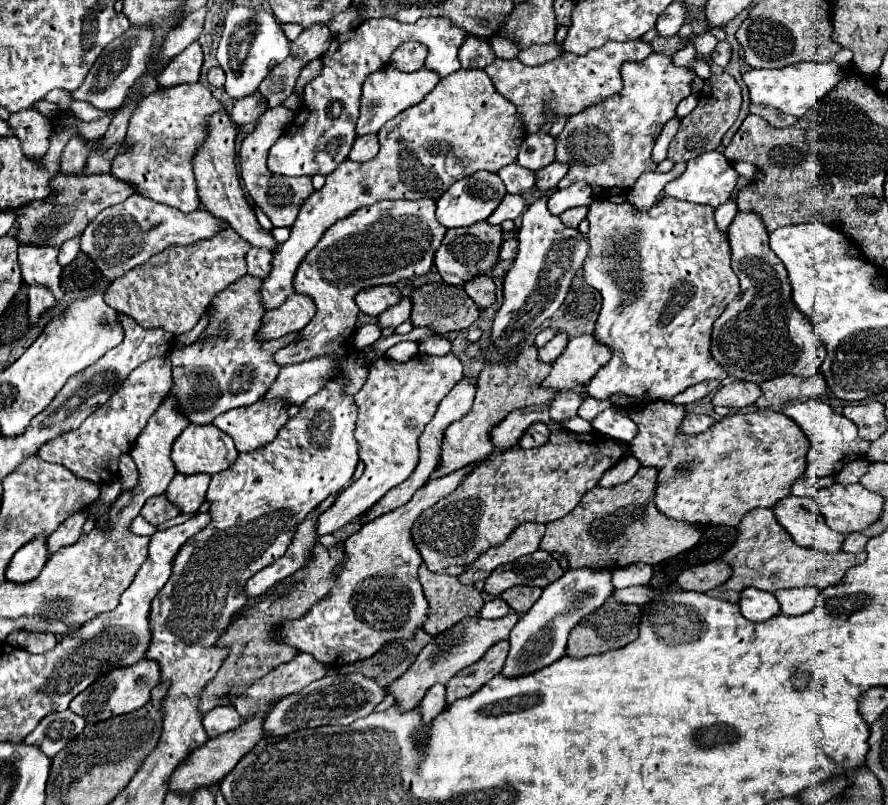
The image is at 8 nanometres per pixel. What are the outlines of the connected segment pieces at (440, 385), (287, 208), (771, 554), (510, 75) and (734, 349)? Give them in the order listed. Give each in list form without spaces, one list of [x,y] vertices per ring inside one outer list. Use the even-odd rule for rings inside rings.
[[[452,352],[444,356],[416,354],[408,362],[382,356],[370,366],[366,384],[356,394],[358,422],[354,434],[366,470],[338,494],[338,500],[320,516],[318,536],[332,534],[350,524],[358,514],[370,510],[388,490],[402,484],[414,472],[418,464],[418,438],[434,416],[440,400],[462,376],[462,364]]]
[[[270,108],[266,110],[254,124],[254,130],[244,138],[242,148],[240,148],[240,176],[242,182],[256,206],[262,208],[262,212],[270,218],[274,226],[292,226],[300,206],[312,196],[312,178],[302,176],[302,178],[288,178],[288,176],[276,176],[266,168],[266,156],[270,146],[286,132],[286,128],[292,124],[294,114],[288,108]]]
[[[762,508],[762,510],[752,510],[744,516],[744,520],[738,524],[738,538],[734,546],[724,552],[722,560],[730,564],[732,578],[724,582],[720,588],[710,590],[708,596],[738,604],[740,592],[748,586],[754,586],[758,590],[768,590],[768,592],[776,592],[780,588],[800,588],[800,586],[816,586],[824,590],[828,586],[838,584],[854,564],[862,564],[862,560],[866,560],[866,554],[864,552],[824,554],[814,548],[802,548],[790,538],[786,528],[782,528],[772,508]]]
[[[630,40],[630,42],[610,42],[604,44],[598,50],[590,50],[584,56],[576,56],[572,52],[562,52],[556,60],[550,60],[540,66],[526,66],[518,58],[514,60],[494,60],[490,66],[484,68],[484,72],[490,76],[494,88],[498,88],[500,94],[504,94],[512,104],[516,104],[526,132],[538,132],[544,110],[550,108],[558,116],[572,116],[588,108],[590,104],[596,104],[598,100],[604,100],[616,92],[622,90],[622,78],[620,78],[620,66],[624,62],[640,62],[652,54],[652,44],[644,40]]]
[[[738,212],[730,224],[728,242],[732,250],[732,270],[740,280],[740,294],[714,322],[710,344],[712,358],[726,368],[728,376],[758,384],[778,374],[808,378],[820,372],[826,348],[818,336],[814,336],[810,320],[794,308],[786,266],[770,250],[768,232],[760,216],[754,212]]]

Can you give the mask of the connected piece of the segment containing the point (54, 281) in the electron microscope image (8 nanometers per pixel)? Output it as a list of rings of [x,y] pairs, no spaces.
[[[18,248],[18,264],[22,270],[22,278],[26,284],[44,284],[52,288],[54,298],[62,300],[64,292],[60,288],[60,272],[58,264],[60,248]]]

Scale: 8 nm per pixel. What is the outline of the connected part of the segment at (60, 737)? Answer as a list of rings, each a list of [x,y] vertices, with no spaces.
[[[52,712],[48,714],[26,738],[26,744],[38,746],[48,758],[54,758],[74,736],[78,736],[86,726],[86,720],[76,712]]]

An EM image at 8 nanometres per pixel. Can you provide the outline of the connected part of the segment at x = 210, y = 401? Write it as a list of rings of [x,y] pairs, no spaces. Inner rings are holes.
[[[242,276],[210,304],[210,324],[202,332],[198,344],[188,344],[178,352],[172,352],[172,396],[178,400],[178,412],[190,420],[190,424],[204,426],[232,408],[254,404],[262,400],[272,382],[278,376],[278,364],[274,364],[274,352],[294,344],[298,332],[282,336],[278,340],[260,340],[258,328],[262,328],[264,304],[262,304],[262,278]]]

